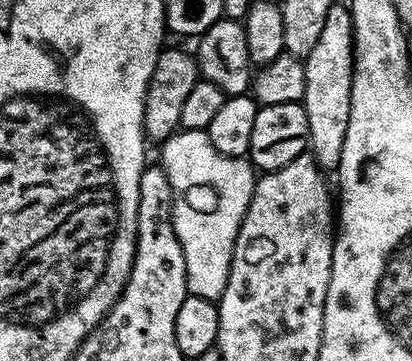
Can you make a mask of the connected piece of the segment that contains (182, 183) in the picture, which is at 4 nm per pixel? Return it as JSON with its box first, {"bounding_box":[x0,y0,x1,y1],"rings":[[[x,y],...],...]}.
{"bounding_box":[159,130,258,301],"rings":[[[177,130],[176,134],[164,140],[162,150],[164,152],[161,153],[159,162],[170,181],[172,190],[172,224],[174,233],[182,245],[182,253],[186,257],[188,294],[218,301],[230,277],[236,234],[252,200],[252,190],[256,188],[258,178],[257,172],[247,158],[218,153],[207,131]]]}

